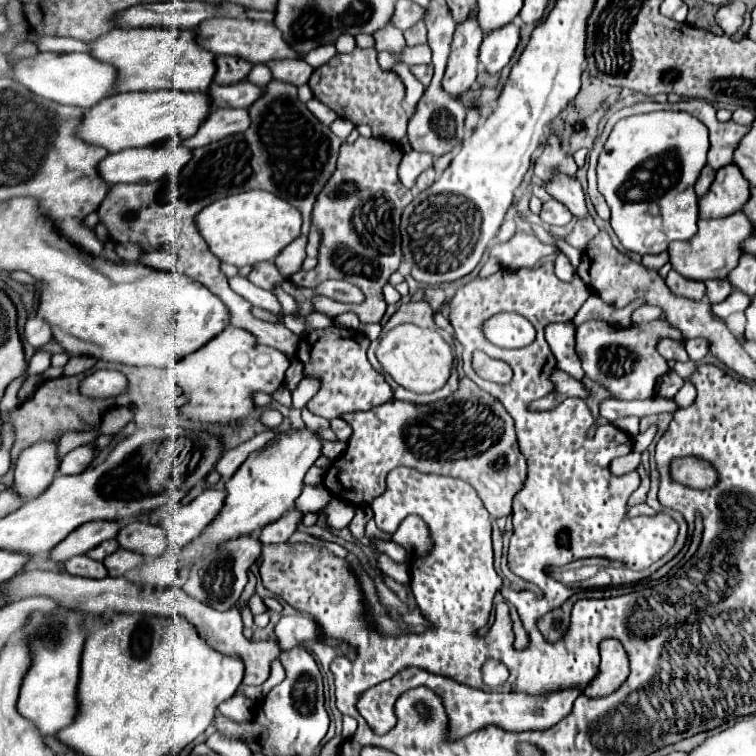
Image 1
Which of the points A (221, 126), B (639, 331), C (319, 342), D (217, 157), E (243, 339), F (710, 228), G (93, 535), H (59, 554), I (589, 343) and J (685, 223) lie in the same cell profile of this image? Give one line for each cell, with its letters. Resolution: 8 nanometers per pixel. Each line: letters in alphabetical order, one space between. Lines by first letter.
A
B I
C
D
E
F
G H
J

